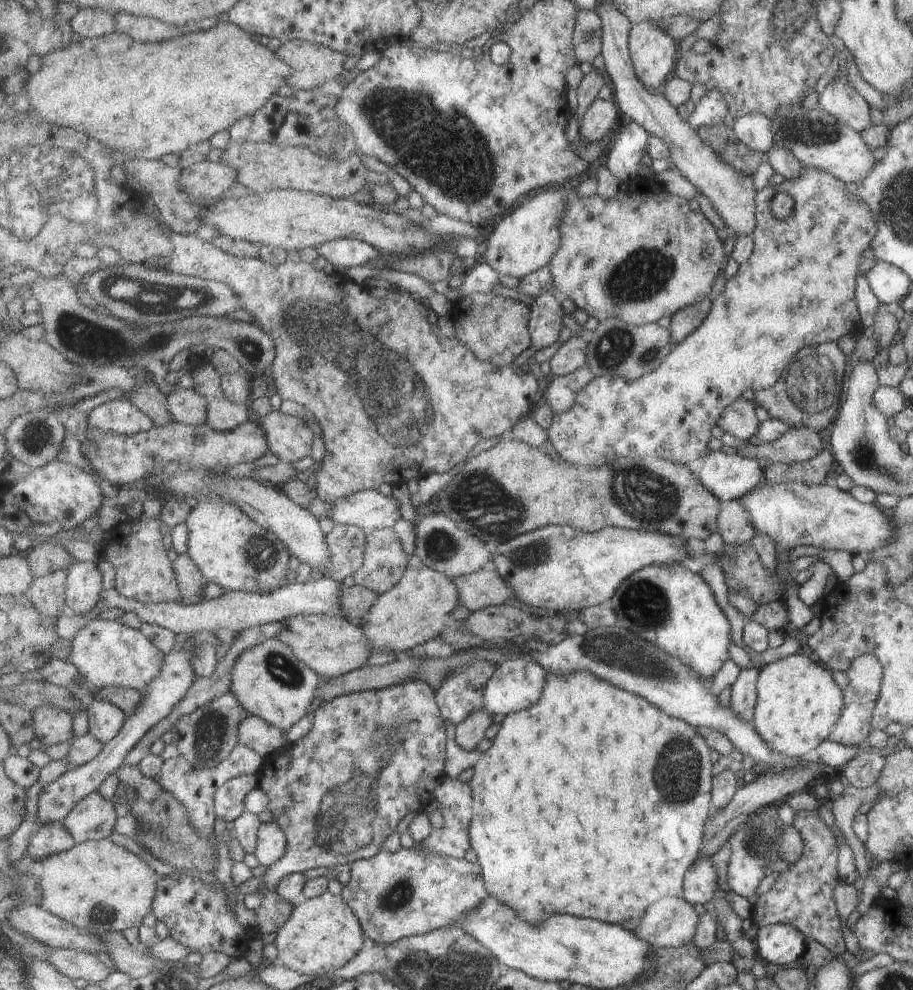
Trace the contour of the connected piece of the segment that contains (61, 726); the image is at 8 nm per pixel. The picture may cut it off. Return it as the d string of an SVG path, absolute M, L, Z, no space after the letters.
M44 705L34 711L35 729L47 746L68 742L75 736L74 714L58 705Z

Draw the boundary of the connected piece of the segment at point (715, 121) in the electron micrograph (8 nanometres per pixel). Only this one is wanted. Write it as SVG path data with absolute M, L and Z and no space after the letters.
M712 89L697 103L696 110L691 114L688 122L698 130L699 127L722 125L724 117L728 115L727 104L719 90Z

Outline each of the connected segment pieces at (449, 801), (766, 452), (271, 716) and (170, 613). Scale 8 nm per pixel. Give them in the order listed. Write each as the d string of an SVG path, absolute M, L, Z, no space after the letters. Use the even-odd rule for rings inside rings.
M447 777L446 782L437 790L437 802L442 809L443 816L449 822L443 827L435 829L433 835L420 844L423 851L427 853L434 851L459 859L466 858L466 854L473 849L471 828L473 826L474 799L475 792L472 790L471 782L462 782L462 780Z
M809 428L792 429L769 443L743 442L734 445L738 455L763 464L800 463L814 458L823 448L819 432Z
M276 637L240 655L233 668L231 691L250 715L263 718L287 732L310 712L322 683L321 677L294 652L290 644Z
M324 576L317 581L310 580L307 583L300 583L294 581L288 586L280 587L278 590L271 593L251 593L246 591L226 591L224 594L216 599L205 600L200 604L185 605L184 603L145 603L138 599L131 599L124 596L117 588L104 591L102 600L98 602L97 608L100 610L123 610L125 613L136 613L143 618L144 622L150 624L159 624L164 628L170 629L178 637L192 636L198 634L198 632L218 632L219 628L227 628L235 630L238 633L248 630L252 627L262 626L268 623L276 621L284 621L291 617L297 617L298 615L326 615L327 617L344 617L348 618L347 612L342 606L341 591L343 590L343 583L340 581L331 579L328 576Z

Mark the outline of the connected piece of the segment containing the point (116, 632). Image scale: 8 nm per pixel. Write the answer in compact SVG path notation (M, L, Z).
M94 619L80 630L72 640L72 652L68 660L73 662L85 677L85 683L70 685L71 692L83 708L89 708L98 700L94 689L104 687L128 687L148 693L150 683L162 673L167 654L142 634L140 629L132 628L120 621Z

